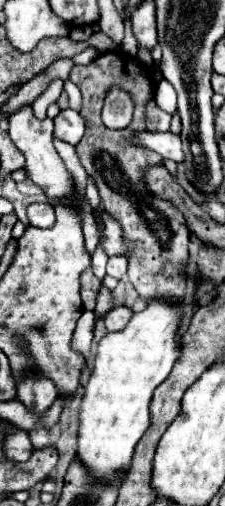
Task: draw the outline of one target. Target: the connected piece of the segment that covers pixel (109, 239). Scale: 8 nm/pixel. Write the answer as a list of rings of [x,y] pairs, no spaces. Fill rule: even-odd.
[[[99,210],[101,216],[101,224],[103,224],[103,250],[107,252],[107,256],[127,256],[129,248],[127,248],[127,240],[123,238],[123,230],[121,224],[109,216],[105,210]]]

